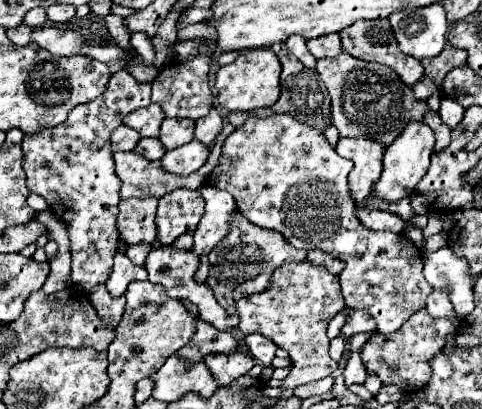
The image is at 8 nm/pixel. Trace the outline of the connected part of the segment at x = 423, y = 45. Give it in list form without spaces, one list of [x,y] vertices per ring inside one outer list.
[[[442,4],[424,6],[420,10],[402,10],[400,14],[392,14],[392,18],[388,18],[388,20],[392,26],[394,38],[398,42],[398,48],[406,56],[412,56],[416,60],[424,60],[424,58],[434,58],[442,52],[442,48],[446,44],[446,32],[448,32],[446,12],[444,12]]]

